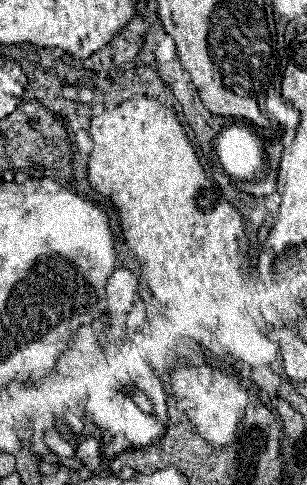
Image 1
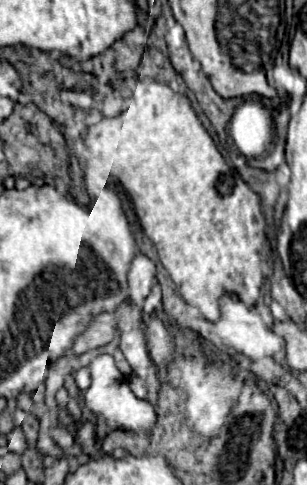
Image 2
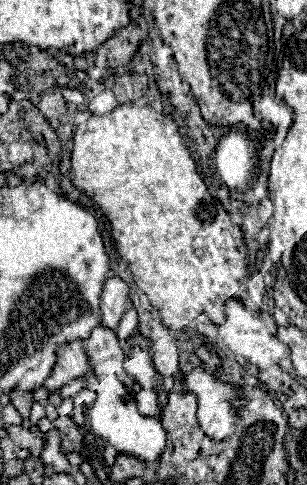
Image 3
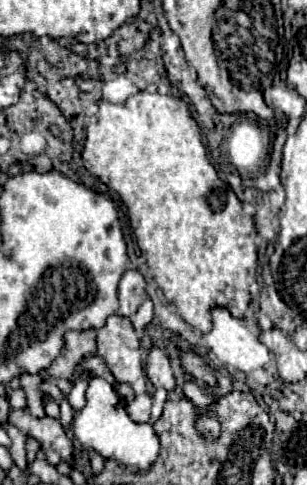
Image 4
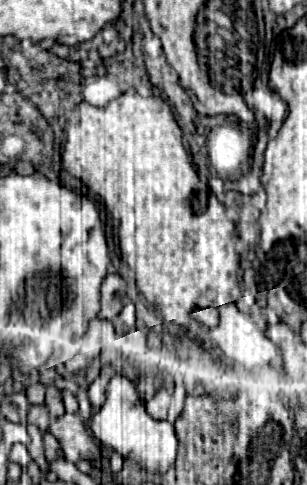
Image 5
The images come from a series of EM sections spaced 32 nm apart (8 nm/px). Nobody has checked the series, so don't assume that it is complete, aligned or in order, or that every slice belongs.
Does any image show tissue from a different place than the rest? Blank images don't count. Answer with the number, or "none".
none

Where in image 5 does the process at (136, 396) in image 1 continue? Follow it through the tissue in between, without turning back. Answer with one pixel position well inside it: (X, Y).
(158, 408)

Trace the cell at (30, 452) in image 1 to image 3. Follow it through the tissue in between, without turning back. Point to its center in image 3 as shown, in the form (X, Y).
(35, 468)

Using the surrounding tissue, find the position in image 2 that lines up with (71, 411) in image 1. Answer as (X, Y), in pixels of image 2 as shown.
(73, 402)

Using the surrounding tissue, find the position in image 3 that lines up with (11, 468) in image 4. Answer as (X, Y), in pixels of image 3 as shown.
(25, 458)

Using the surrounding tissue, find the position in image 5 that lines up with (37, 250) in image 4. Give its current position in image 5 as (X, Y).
(18, 253)

